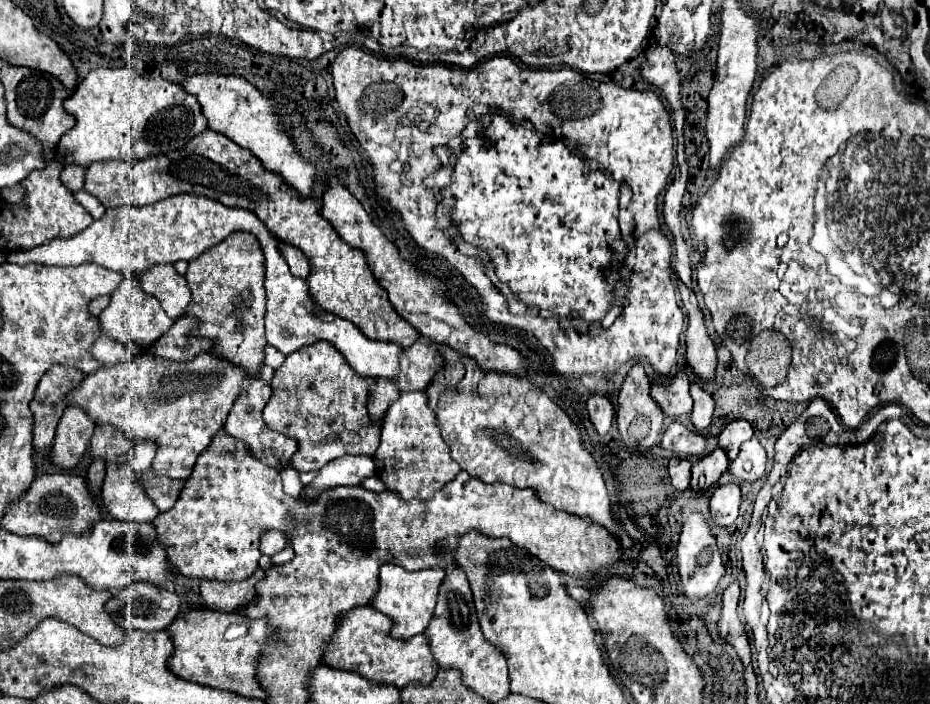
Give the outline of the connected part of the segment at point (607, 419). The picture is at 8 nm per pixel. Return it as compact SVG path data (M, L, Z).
M591 395L587 399L587 411L589 411L589 417L591 417L597 433L605 435L611 429L613 415L615 415L615 407L609 401L609 397L605 397L605 395Z

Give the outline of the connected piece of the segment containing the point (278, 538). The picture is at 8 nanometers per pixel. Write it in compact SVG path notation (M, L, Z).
M267 531L261 537L261 551L263 551L263 555L269 555L271 557L271 555L283 551L285 545L287 545L287 539L279 531Z

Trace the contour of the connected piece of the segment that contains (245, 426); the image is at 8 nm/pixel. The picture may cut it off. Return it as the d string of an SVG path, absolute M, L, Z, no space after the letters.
M253 377L251 381L245 381L245 383L243 383L243 389L241 389L241 395L239 395L239 399L235 401L235 405L233 405L231 413L229 413L227 423L225 423L223 429L225 429L227 435L231 435L231 437L235 437L235 439L239 439L239 441L243 441L243 443L247 445L247 449L249 449L257 459L261 459L261 461L265 461L265 463L269 463L269 465L275 465L275 467L281 471L283 467L289 467L289 463L291 463L291 457L293 457L293 453L295 453L295 439L289 439L289 437L283 437L283 435L271 431L271 429L265 425L265 421L261 419L261 411L263 411L265 403L269 401L271 393L273 393L273 391L271 391L271 385L265 383L265 381L259 381L259 379L255 379L255 377Z

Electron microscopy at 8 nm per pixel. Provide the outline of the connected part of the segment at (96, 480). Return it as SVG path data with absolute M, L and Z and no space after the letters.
M99 457L99 461L93 461L93 463L91 463L89 473L87 473L87 481L89 481L89 487L91 487L93 495L99 495L101 485L103 485L103 479L105 479L105 463L103 463L103 459Z

